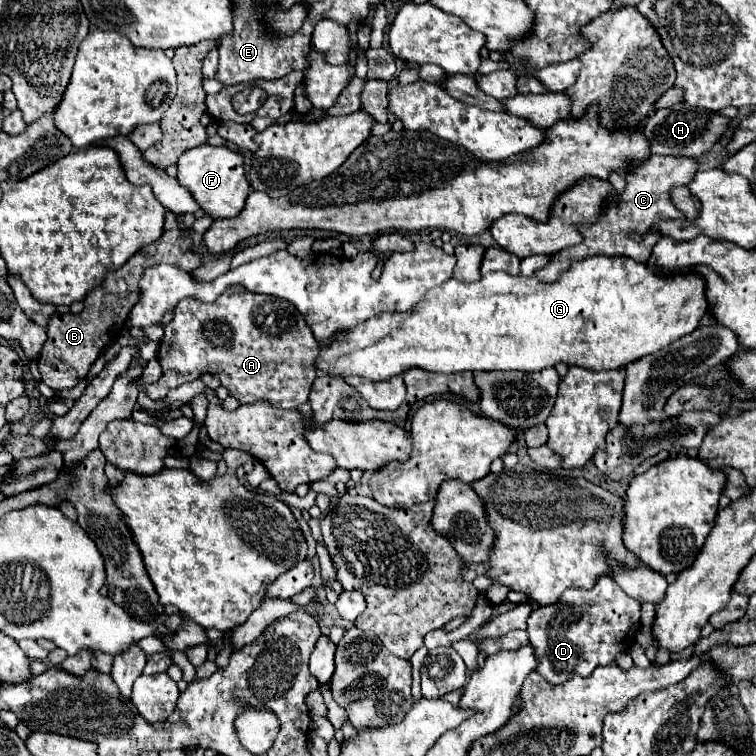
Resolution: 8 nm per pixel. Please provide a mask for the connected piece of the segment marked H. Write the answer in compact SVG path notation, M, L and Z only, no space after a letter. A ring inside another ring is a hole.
M676 104L672 108L658 108L646 120L642 132L650 140L650 154L664 154L664 156L684 156L696 158L712 148L712 144L720 138L720 134L728 126L728 118L708 112L704 108L694 108L688 104Z

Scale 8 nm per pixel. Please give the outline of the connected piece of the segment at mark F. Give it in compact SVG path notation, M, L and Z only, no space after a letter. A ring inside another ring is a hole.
M198 146L188 150L178 158L178 182L188 188L198 202L198 206L210 218L234 218L242 212L244 202L250 192L248 178L244 174L242 154L226 148L226 146Z

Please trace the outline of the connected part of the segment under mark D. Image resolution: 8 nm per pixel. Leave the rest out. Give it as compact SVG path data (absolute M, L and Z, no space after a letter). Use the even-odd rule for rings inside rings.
M600 576L592 590L582 588L568 588L558 602L534 608L534 612L528 618L528 640L536 650L538 668L536 672L544 676L550 684L562 684L572 674L590 676L594 668L610 664L620 652L628 652L634 644L634 636L640 628L640 602L626 596L626 592L614 582L612 576Z

